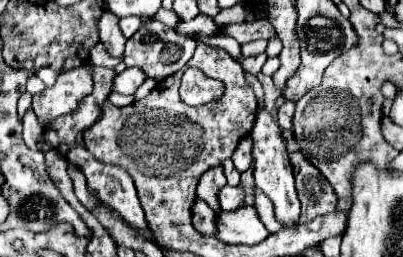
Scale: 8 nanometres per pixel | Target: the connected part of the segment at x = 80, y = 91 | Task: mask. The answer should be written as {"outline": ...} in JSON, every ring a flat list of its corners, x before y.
{"outline":[[86,66,60,73,54,87,48,87,44,93,34,95,32,109,36,111,38,123,46,129,46,105,48,125,56,117,72,113,76,109,76,101,92,93,93,85,91,72]]}

